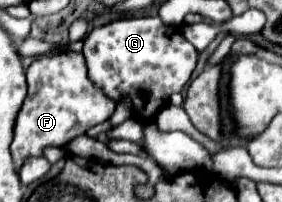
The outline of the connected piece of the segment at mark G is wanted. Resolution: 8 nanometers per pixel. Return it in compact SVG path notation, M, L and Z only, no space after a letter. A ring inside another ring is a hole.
M124 17L94 27L84 39L82 53L92 83L100 85L106 97L114 101L130 97L132 115L144 123L154 121L170 95L184 89L198 59L198 51L182 33L162 23L160 17Z

